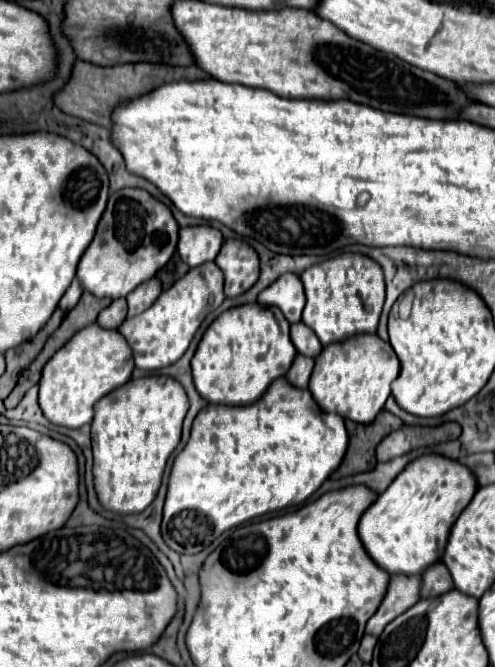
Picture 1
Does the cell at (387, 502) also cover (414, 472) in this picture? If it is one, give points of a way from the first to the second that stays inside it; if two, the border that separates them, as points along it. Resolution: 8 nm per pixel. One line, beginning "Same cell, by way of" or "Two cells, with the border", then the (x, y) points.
Same cell, by way of (400, 481)

